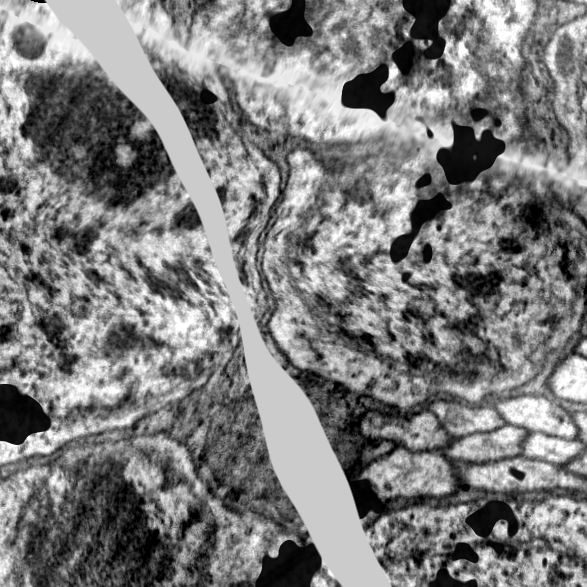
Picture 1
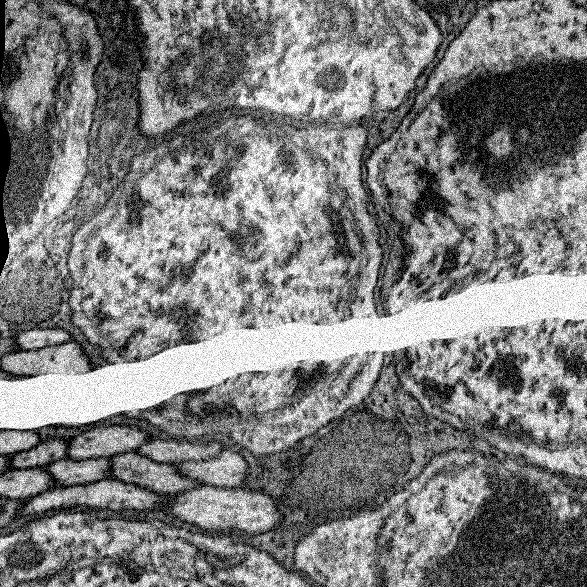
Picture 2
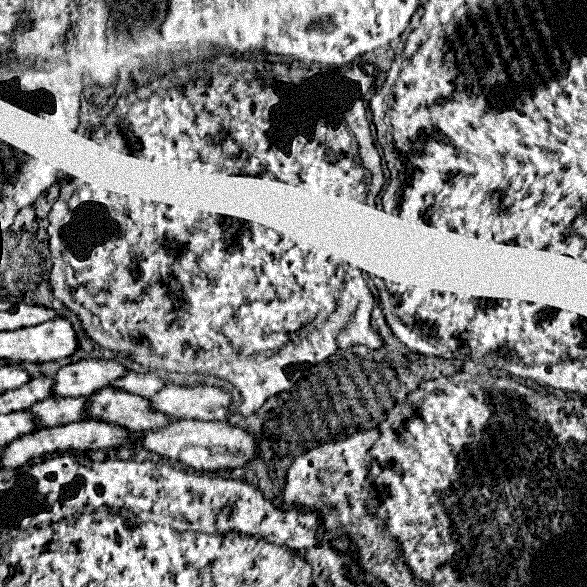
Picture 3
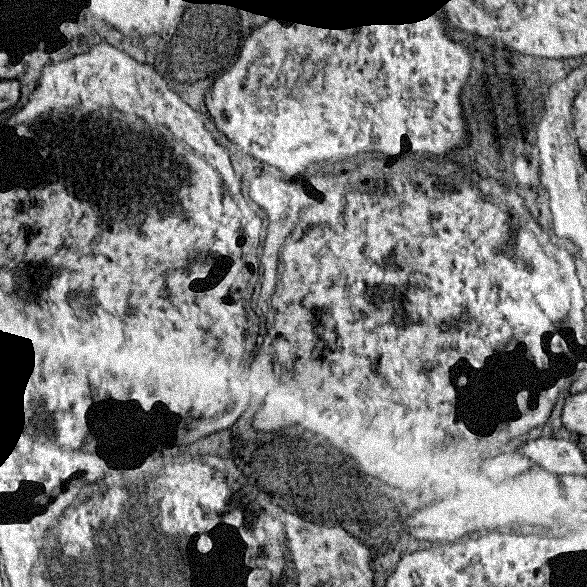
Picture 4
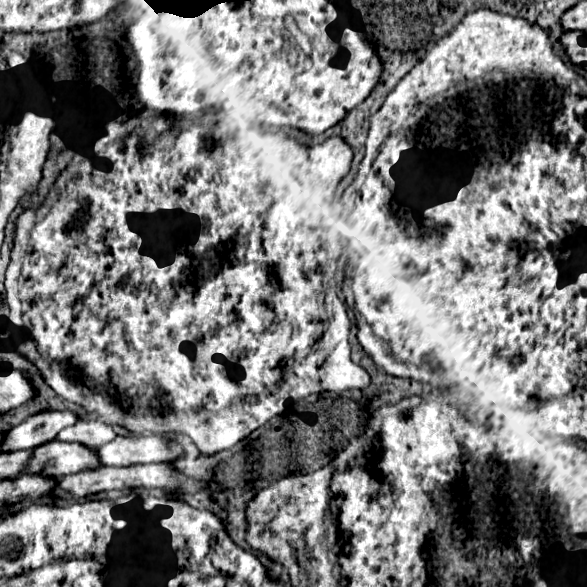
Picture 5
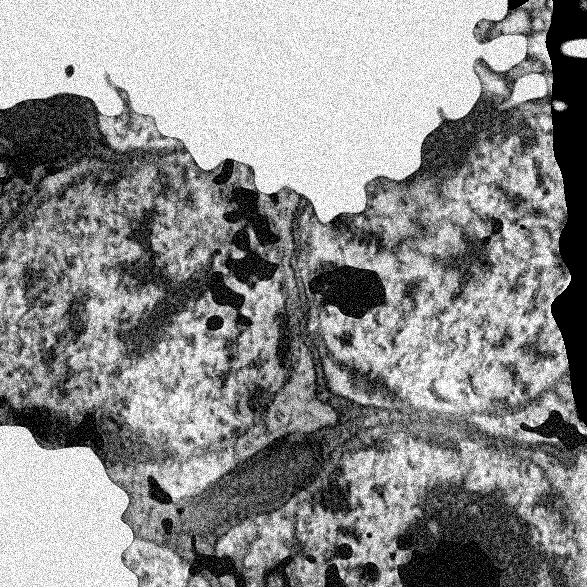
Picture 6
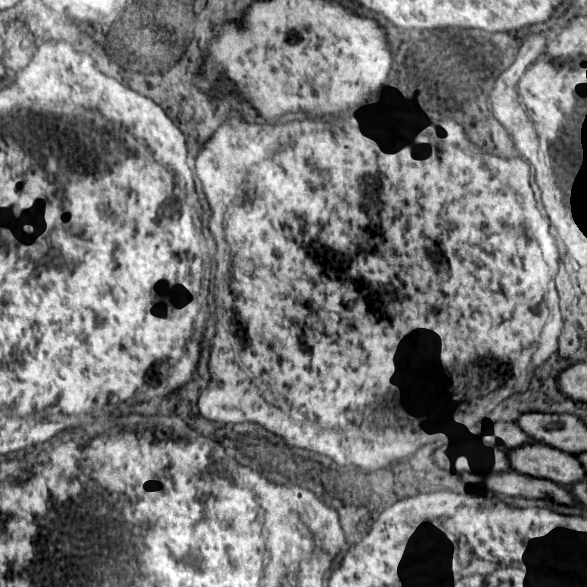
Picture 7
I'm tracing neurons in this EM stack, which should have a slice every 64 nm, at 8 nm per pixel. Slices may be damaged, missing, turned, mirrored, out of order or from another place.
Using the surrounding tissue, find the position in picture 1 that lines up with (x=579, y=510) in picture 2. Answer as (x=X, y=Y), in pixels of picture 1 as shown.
(x=38, y=481)

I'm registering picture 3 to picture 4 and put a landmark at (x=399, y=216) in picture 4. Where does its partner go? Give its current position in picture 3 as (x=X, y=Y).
(x=235, y=108)

